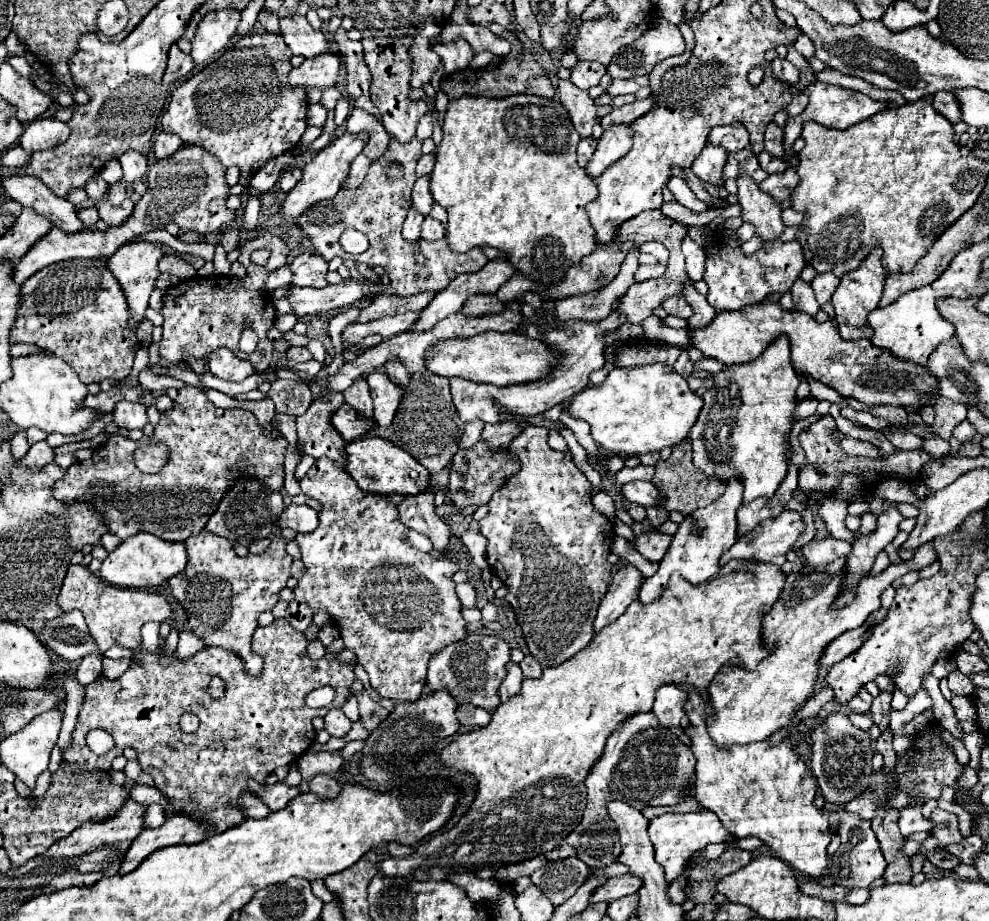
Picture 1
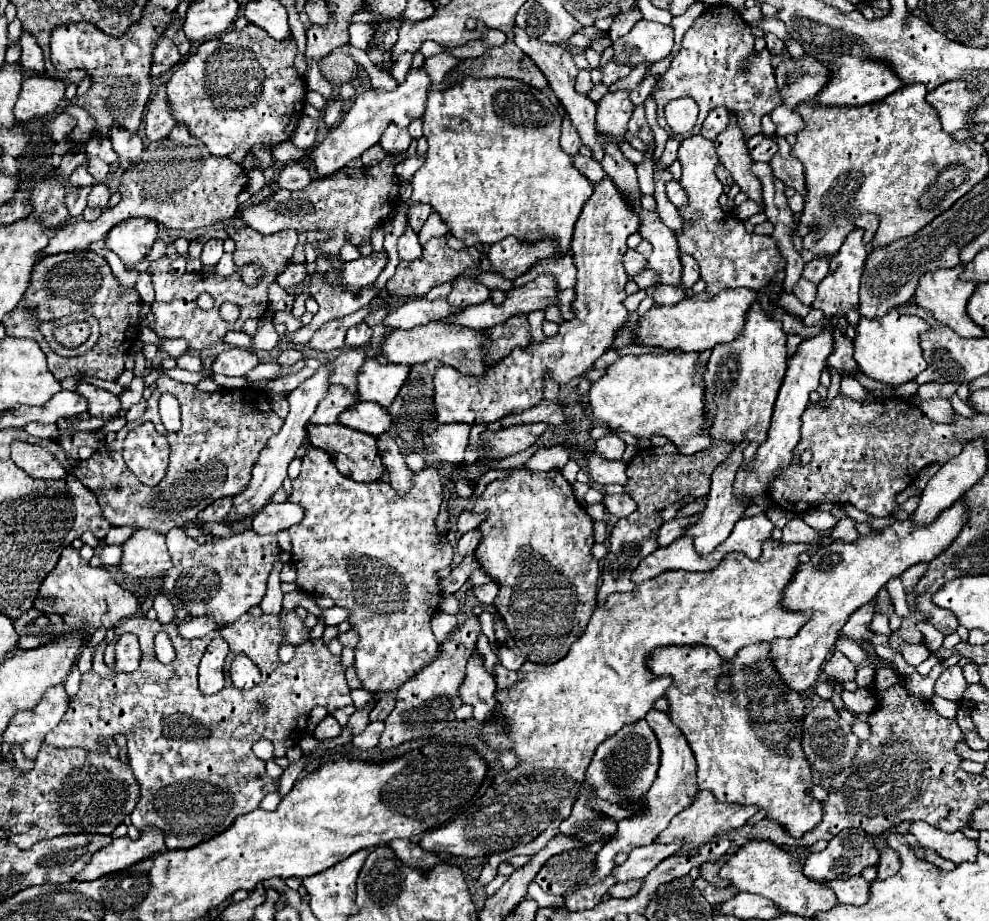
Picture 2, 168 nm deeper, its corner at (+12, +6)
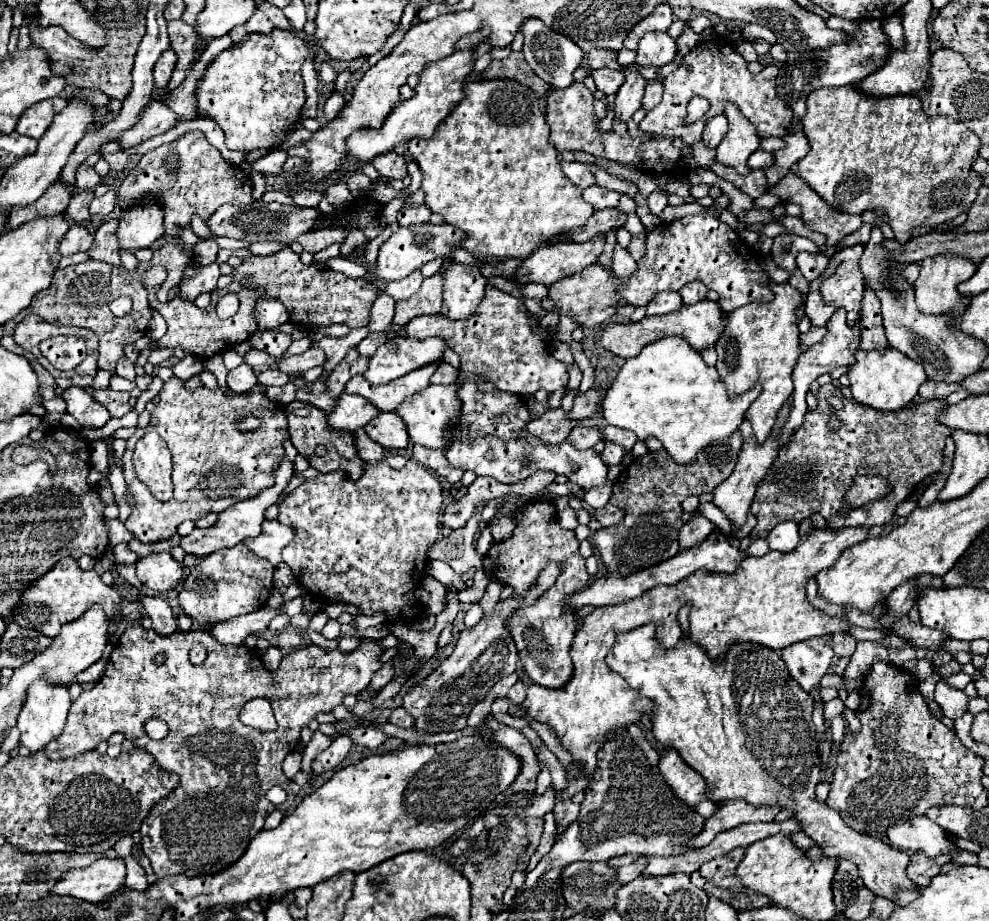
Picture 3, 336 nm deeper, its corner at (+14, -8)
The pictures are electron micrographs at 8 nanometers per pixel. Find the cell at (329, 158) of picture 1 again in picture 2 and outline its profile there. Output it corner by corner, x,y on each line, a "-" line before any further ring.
411,68
407,74
407,80
399,84
395,90
367,90
357,96
357,100
351,104
351,108
345,112
341,122
331,128
329,136
319,144
319,148
311,150
311,160
321,176
331,176
333,172
347,166
347,162
359,158
365,150
375,146
383,134
383,130
389,124
395,124
399,128
407,128
413,120
421,118
425,112
427,94
431,88
431,78
427,70

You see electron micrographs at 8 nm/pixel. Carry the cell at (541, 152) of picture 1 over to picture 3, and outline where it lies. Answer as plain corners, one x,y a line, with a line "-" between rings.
513,80
469,82
463,92
465,98
429,140
413,138
409,142
409,152
423,172
425,206
467,234
461,248
475,258
525,260
553,236
569,236
575,228
583,228
593,214
593,206
581,198
581,190
561,172
559,152
549,144
549,126
539,110
537,96

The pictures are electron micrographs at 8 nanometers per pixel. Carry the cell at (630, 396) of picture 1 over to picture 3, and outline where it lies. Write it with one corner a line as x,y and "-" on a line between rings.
661,338
645,346
639,356
629,358
623,364
611,388
607,390
605,398
601,400
601,412
607,424
631,430
637,434
639,440
647,440
649,436
655,436
663,444
663,448
669,452
669,456
677,460
677,464
691,464
693,460
697,460
697,454
707,444
733,434
741,426
745,410
759,396
759,392
761,388
755,386
753,390
747,390
745,394
731,400
727,396
727,390
717,370
707,366
699,352
695,352
683,338

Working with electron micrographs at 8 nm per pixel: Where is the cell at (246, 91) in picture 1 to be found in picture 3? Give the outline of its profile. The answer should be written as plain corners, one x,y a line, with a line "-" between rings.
275,28
271,36
249,34
243,42
223,50
197,82
197,110
215,120
231,150
271,150
297,126
305,104
301,66
307,58
307,44
293,32

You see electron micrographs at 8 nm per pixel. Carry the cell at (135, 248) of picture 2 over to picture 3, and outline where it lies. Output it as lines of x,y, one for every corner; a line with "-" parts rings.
139,202
133,210
121,214
117,238
121,250
135,254
137,250
149,248
157,238
163,236
163,212
157,202

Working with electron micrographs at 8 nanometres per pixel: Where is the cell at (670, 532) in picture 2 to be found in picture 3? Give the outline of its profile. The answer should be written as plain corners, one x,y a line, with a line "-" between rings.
697,516
691,518
681,530
679,530
679,546
681,548
693,548
695,544
701,544
701,540
705,540
705,536
715,530
715,524
709,522
705,516

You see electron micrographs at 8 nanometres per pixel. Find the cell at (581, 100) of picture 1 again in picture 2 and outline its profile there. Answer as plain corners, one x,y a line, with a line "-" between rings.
567,114
563,116
563,130
561,130
561,148
563,152
567,152
569,156
577,156
579,148
581,148
581,138
577,134
577,130
571,126

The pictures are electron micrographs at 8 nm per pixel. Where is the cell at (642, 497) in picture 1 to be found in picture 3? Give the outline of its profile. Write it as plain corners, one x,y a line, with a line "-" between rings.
463,376
457,378
461,388
459,388
459,400
461,400
461,422
459,426
453,430
455,440
453,444
447,448
447,460
461,470
471,470
477,476
491,476
503,484
515,484
531,474
535,474
537,470
553,470
557,474
565,474
571,482
579,484
583,490
589,488
597,488
597,486
605,486
605,484
613,484
609,480
609,468
601,462
599,454
595,450
575,450
567,440
563,444
543,444
541,440
537,440
535,436
523,434
523,426
525,422
531,420
525,402
517,400
515,394
509,392
501,392
497,390
491,382
487,380
473,380
473,382
465,382

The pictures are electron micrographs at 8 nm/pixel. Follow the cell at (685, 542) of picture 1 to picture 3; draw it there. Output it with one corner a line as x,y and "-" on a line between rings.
785,402
785,406
779,410
779,418
777,418
777,422
775,422
775,428
773,428
773,432
769,434
769,438
765,440
763,446
757,444
749,422
743,422
741,428
739,428
741,434
743,434
743,446
741,446
741,452
739,452
739,456
737,456
735,470
731,472
731,476
729,476
727,480
723,480
723,482
713,490
713,504
715,504
715,506
729,518
729,522
731,522
733,526
737,526
737,528
745,524
745,518
747,518
747,514
749,514
749,506
751,506
755,488
757,488
757,484
765,478
771,462
777,458
777,448
779,448
779,446
777,446
773,434
779,432
777,428
781,428
781,424
785,422
785,416
787,416
787,414
789,414
789,402

